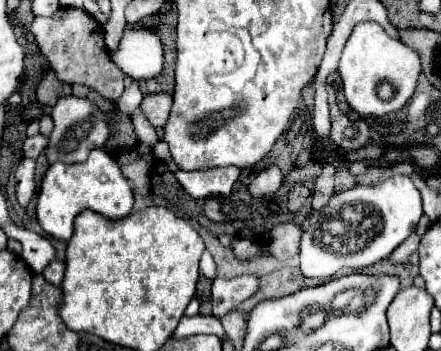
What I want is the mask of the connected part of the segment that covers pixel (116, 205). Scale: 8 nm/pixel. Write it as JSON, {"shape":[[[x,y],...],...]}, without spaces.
{"shape":[[[103,149],[89,153],[89,159],[79,165],[53,163],[41,183],[37,199],[37,221],[55,239],[69,241],[73,235],[73,219],[77,213],[91,209],[107,219],[123,219],[133,209],[133,189],[123,177],[117,161]]]}

